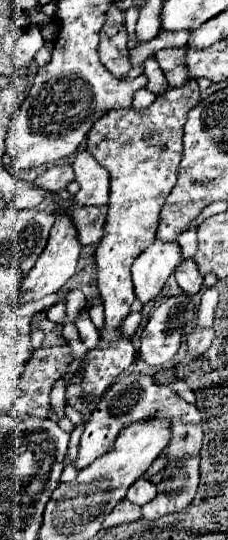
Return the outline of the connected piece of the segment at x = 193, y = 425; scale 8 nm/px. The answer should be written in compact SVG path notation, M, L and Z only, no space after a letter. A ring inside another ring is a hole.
M145 376L143 380L141 378L129 378L127 388L123 388L123 390L121 390L121 384L111 386L103 394L103 400L97 406L97 410L91 414L89 422L85 424L85 432L81 436L81 442L79 442L79 454L75 460L75 468L83 470L87 464L91 464L99 456L103 456L113 446L113 440L117 438L117 434L125 426L139 422L139 420L145 420L145 418L155 418L155 416L171 420L173 438L171 438L169 446L163 450L169 456L169 462L185 458L185 456L195 456L201 452L203 428L201 428L201 414L199 414L197 406L187 404L183 398L179 398L171 390L171 386L157 386L151 376Z

